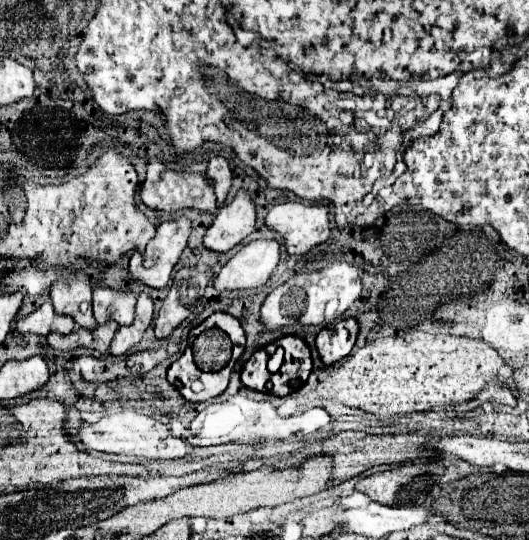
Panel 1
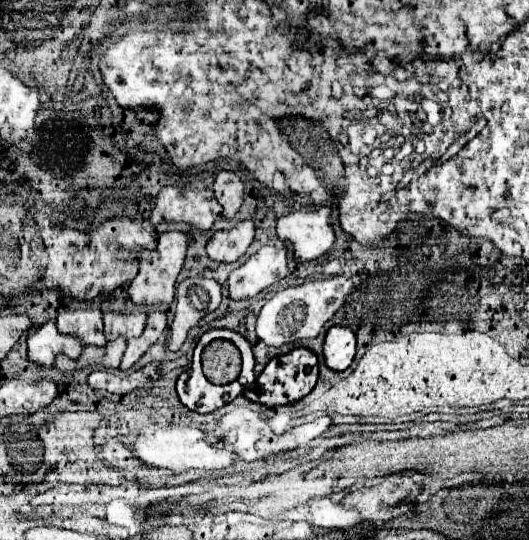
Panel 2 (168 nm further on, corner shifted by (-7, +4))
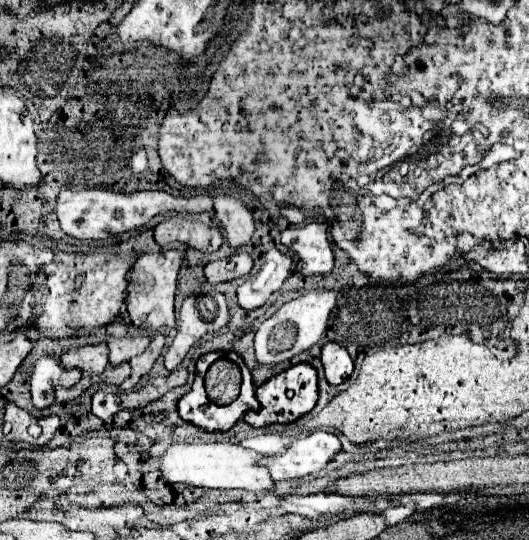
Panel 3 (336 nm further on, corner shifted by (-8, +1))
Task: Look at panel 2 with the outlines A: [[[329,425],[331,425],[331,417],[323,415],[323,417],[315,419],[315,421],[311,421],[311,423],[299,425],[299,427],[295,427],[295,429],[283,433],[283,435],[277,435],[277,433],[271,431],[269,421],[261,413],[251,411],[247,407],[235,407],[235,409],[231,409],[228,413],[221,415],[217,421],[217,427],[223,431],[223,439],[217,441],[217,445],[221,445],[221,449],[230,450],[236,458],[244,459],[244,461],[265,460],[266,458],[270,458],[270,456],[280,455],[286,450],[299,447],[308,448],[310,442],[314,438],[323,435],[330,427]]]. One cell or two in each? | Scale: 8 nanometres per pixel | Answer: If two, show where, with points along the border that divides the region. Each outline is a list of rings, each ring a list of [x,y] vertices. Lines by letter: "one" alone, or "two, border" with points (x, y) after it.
A: one

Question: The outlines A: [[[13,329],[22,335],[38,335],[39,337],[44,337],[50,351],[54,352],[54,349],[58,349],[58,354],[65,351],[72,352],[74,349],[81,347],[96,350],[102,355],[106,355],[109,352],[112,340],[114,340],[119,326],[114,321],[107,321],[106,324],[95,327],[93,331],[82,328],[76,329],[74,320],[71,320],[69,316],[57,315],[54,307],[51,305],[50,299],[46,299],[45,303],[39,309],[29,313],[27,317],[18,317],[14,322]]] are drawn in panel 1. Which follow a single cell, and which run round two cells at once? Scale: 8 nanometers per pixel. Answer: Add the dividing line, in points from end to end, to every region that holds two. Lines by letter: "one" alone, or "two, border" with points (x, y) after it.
A: two, border (76, 329), (68, 335), (60, 335), (53, 332), (44, 337)

